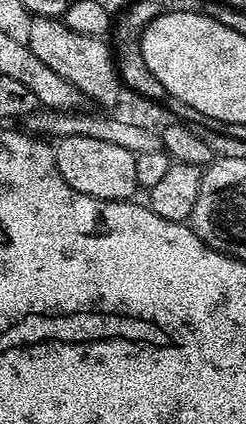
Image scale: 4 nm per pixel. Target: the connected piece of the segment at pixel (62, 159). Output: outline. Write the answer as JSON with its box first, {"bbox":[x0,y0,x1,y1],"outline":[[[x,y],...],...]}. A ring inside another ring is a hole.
{"bbox":[53,137,140,201],"outline":[[[63,137],[53,146],[53,151],[54,158],[56,159],[56,167],[60,171],[60,175],[64,175],[64,183],[68,183],[68,187],[72,187],[84,195],[92,195],[96,199],[104,199],[105,201],[129,201],[135,196],[134,192],[139,192],[140,186],[136,179],[136,156],[132,151],[116,147],[115,144],[106,143],[101,139],[88,139],[87,137]]]}

